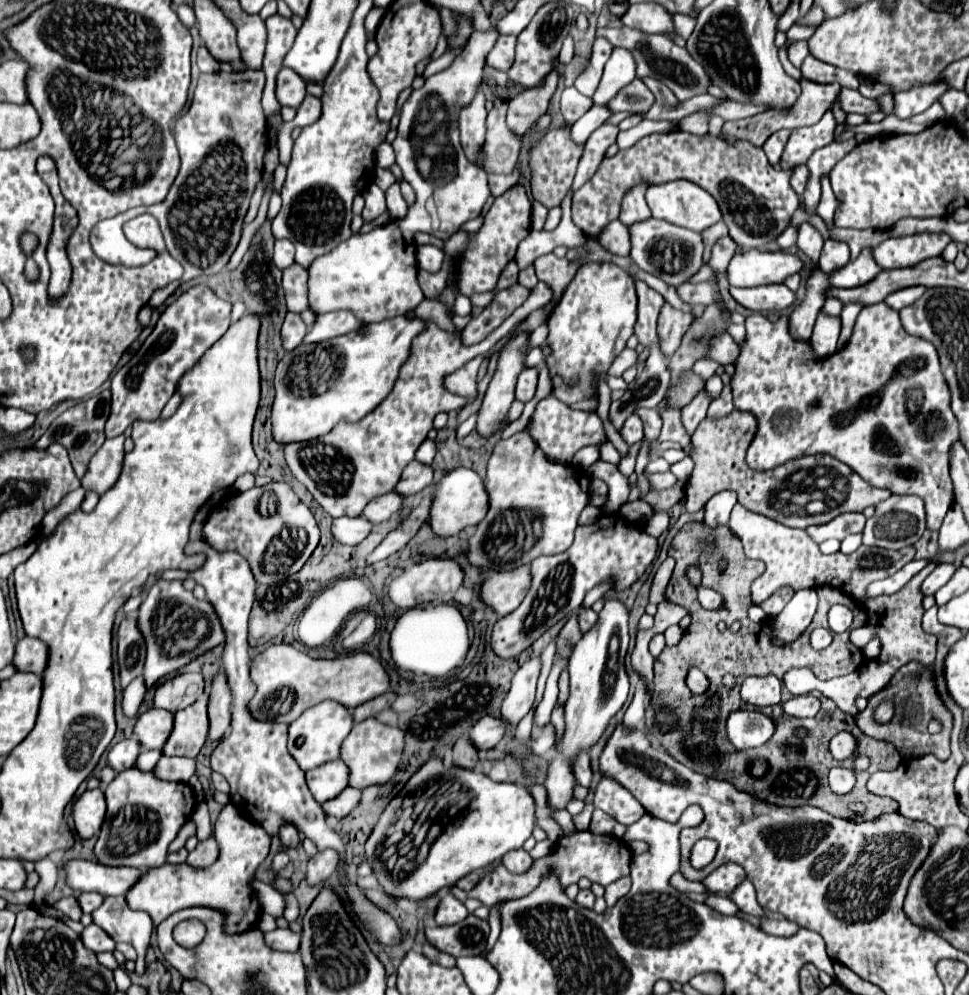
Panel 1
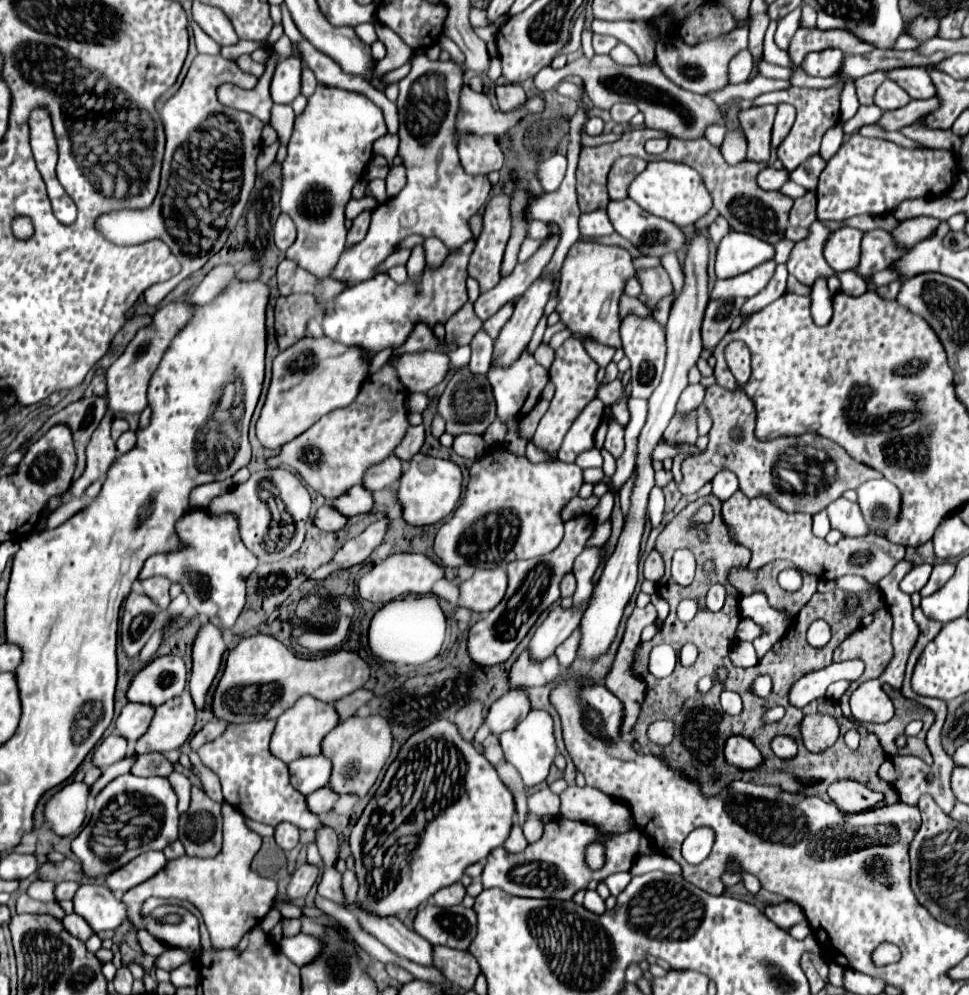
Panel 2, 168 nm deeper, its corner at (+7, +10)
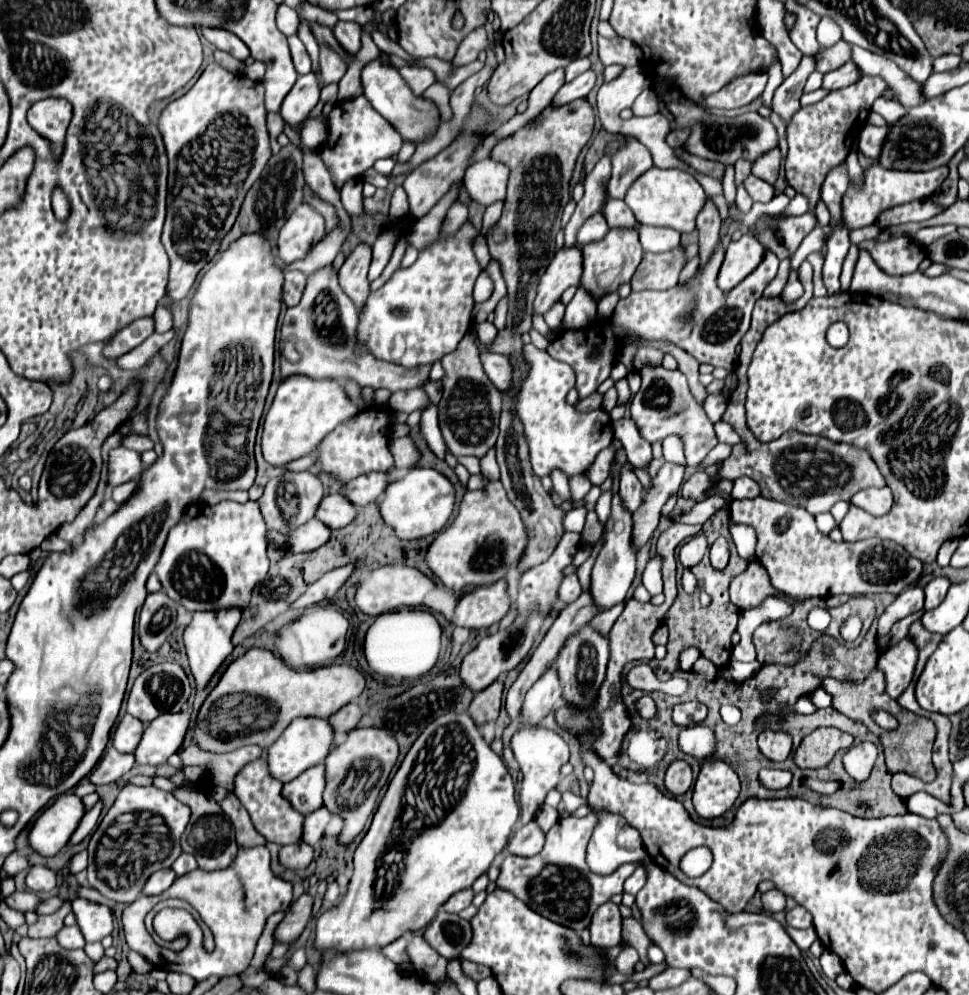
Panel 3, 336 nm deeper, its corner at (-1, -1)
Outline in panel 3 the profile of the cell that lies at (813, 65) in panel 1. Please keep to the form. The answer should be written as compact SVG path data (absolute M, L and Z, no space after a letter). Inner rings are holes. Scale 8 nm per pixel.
M838 42L826 50L820 50L816 54L816 70L822 72L822 74L828 74L832 70L838 70L840 66L844 66L852 56L852 48L846 44L846 42Z

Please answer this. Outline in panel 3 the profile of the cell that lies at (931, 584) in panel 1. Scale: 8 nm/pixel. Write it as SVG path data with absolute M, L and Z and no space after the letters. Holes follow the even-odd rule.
M908 586L880 616L878 636L886 636L894 622L898 622L900 618L904 618L912 612L918 612L922 608L924 608L924 590L920 586Z

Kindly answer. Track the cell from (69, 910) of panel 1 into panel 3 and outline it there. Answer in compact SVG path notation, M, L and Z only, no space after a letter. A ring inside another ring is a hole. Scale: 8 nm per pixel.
M14 892L10 898L4 900L10 908L14 910L20 910L20 912L26 912L26 910L32 910L36 912L38 904L40 904L40 896L34 894L34 892Z

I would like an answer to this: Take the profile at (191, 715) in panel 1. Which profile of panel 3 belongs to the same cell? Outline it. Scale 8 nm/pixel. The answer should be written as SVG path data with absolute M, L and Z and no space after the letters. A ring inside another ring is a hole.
M166 712L162 716L158 716L156 720L152 720L146 726L146 732L142 736L142 742L134 750L136 762L138 764L150 764L150 766L164 764L172 754L178 754L180 752L188 728L190 728L190 712Z

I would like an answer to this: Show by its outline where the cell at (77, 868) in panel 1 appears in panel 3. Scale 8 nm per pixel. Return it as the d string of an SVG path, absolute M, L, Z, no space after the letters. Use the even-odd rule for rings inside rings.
M158 870L158 872L154 872L154 874L148 878L148 882L146 882L146 886L144 886L142 892L148 894L148 896L162 894L166 888L172 886L174 878L176 878L176 874L174 874L172 870Z

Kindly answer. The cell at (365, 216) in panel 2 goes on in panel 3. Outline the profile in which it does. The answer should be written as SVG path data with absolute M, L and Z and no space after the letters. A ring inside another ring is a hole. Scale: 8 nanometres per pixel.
M360 242L338 272L342 290L348 292L358 310L364 306L366 296L370 292L370 282L366 280L370 262L372 262L372 246L368 242Z

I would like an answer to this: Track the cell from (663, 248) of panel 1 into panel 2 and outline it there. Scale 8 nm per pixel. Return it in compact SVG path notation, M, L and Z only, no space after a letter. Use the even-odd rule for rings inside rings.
M628 197L622 201L610 201L608 217L614 231L628 237L644 255L662 257L664 253L680 251L686 245L686 237L676 225L650 215Z

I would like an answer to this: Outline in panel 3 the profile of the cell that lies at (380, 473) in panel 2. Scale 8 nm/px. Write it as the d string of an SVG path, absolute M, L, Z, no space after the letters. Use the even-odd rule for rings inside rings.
M370 472L358 476L356 480L350 480L342 490L350 502L354 502L356 506L366 506L376 502L384 494L384 486L388 484L390 484L388 472Z

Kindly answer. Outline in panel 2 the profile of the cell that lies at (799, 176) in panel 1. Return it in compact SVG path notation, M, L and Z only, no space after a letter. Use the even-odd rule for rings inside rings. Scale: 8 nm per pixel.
M764 167L760 169L760 173L756 175L756 183L766 189L766 191L778 191L788 179L788 171L778 171L774 167Z

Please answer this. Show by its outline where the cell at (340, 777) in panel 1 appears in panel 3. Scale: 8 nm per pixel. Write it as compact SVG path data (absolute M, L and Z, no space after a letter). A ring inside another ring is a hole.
M318 764L302 772L296 780L284 784L284 796L292 802L292 806L298 812L310 814L322 806L324 788L326 788L324 764Z

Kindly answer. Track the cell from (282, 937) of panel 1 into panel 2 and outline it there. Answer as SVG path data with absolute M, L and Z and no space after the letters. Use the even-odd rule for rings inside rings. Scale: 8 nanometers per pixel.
M298 933L296 937L282 939L278 943L278 947L284 955L288 955L290 961L294 961L298 967L304 967L304 965L308 965L308 963L312 963L314 959L320 957L320 953L324 949L324 943L318 937Z

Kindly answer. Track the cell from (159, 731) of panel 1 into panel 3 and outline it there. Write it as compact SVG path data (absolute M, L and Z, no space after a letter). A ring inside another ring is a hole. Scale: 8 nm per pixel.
M126 714L112 736L112 744L118 752L134 752L136 744L140 744L140 736L144 734L144 724L142 720L136 720L134 716Z

